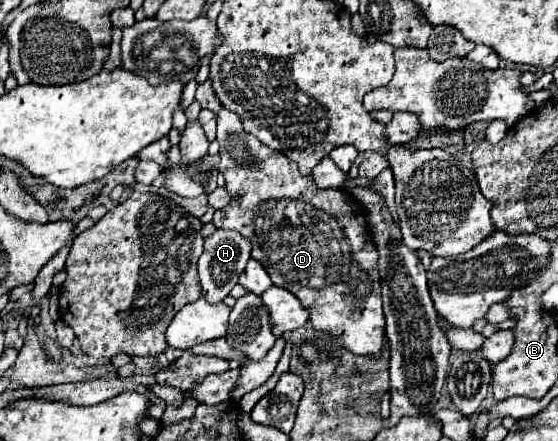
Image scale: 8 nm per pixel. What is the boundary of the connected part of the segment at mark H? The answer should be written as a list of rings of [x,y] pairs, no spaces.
[[[216,229],[210,237],[206,237],[204,253],[198,259],[198,275],[200,275],[200,281],[202,281],[202,289],[204,289],[206,301],[218,303],[224,297],[228,297],[232,287],[238,283],[238,275],[244,271],[244,267],[246,267],[246,263],[250,259],[250,249],[252,249],[250,241],[244,239],[236,231]]]

